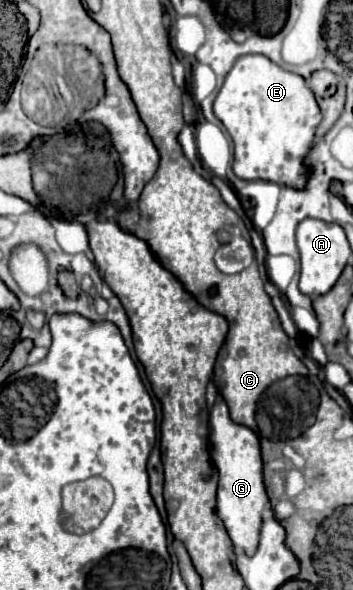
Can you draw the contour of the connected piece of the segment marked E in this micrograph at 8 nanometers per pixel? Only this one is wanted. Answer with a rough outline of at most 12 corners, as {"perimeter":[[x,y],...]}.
{"perimeter":[[240,56],[214,100],[238,178],[304,188],[322,114],[302,76]]}

